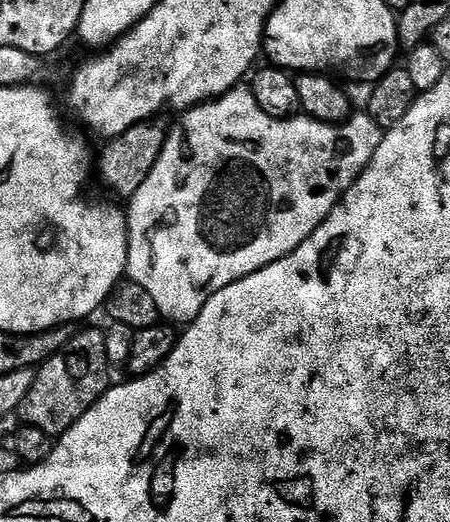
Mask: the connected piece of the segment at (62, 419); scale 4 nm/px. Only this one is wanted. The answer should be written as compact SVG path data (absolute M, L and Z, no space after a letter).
M77 330L70 342L36 371L34 385L30 385L30 393L26 393L26 401L20 406L20 419L47 435L65 435L108 392L108 371L104 331Z

